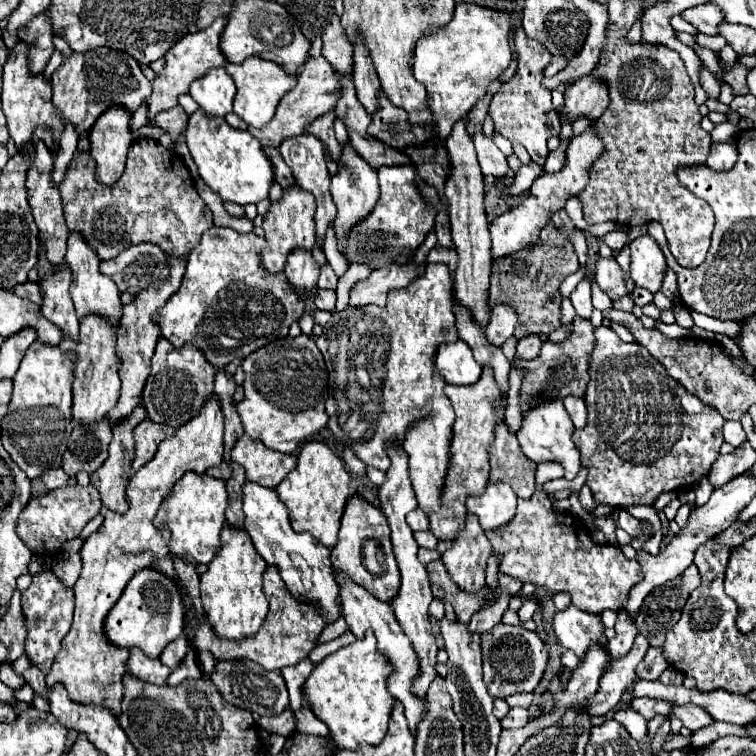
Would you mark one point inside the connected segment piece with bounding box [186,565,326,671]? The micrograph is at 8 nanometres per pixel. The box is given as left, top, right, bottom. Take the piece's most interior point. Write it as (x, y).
(290, 631)

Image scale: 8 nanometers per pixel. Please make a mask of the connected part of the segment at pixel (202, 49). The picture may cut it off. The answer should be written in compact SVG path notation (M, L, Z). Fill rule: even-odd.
M220 15L210 27L190 33L184 39L180 39L180 43L176 43L168 53L166 53L166 67L164 71L156 77L156 81L152 83L152 95L144 101L148 103L148 119L150 123L154 123L154 115L166 109L176 107L176 99L180 93L188 93L188 87L194 79L202 77L206 71L214 69L214 67L224 67L226 57L220 51L220 35L226 27L226 15Z

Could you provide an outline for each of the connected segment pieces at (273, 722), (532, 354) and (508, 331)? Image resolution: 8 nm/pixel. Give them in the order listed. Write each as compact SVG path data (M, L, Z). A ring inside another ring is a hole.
M286 707L280 715L274 715L274 717L262 717L260 719L260 727L266 729L266 731L272 731L276 735L282 735L282 737L288 737L296 731L296 717L294 717L294 711L290 707Z
M530 335L518 341L518 351L516 351L516 361L530 361L536 359L538 351L542 347L542 339L538 335Z
M496 305L490 309L490 319L484 327L484 333L488 335L488 341L492 345L502 345L508 337L512 337L516 325L516 313L508 305Z

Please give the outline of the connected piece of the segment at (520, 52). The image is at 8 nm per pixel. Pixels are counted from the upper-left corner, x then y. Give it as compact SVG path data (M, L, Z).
M522 29L516 31L514 45L516 45L516 55L518 55L518 71L492 97L488 115L494 119L494 131L498 135L506 137L512 143L524 145L526 151L530 153L532 161L542 165L546 161L546 155L548 155L548 147L546 147L548 137L560 133L560 115L552 105L550 91L546 87L542 87L544 67L550 63L552 55L538 41L528 39Z

